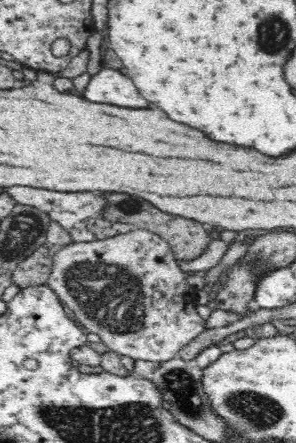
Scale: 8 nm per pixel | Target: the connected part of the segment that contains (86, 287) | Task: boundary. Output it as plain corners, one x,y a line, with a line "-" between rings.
133,229
101,241
73,242
52,254
52,270
46,284
73,311
79,325
99,335
107,350
134,360
169,361
206,329
206,320
196,312
197,288
185,282
186,273
179,269
169,244
153,232

